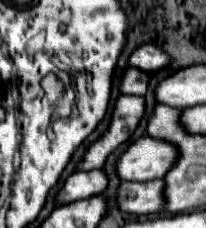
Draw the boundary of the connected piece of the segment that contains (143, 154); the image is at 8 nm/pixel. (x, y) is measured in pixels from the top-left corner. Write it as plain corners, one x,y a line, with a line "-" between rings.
142,136
132,142
118,158
118,174
126,182
164,178
174,168
178,158
180,150
176,144
152,136

